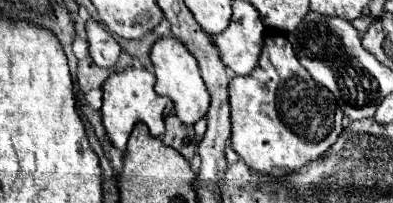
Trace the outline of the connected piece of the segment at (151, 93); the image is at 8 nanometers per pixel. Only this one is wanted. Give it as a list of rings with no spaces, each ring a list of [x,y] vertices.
[[[127,68],[123,72],[113,72],[103,84],[103,126],[111,142],[125,152],[127,138],[137,122],[145,122],[153,136],[161,136],[165,130],[165,118],[173,110],[173,102],[167,96],[159,96],[155,90],[155,74],[145,68]]]

